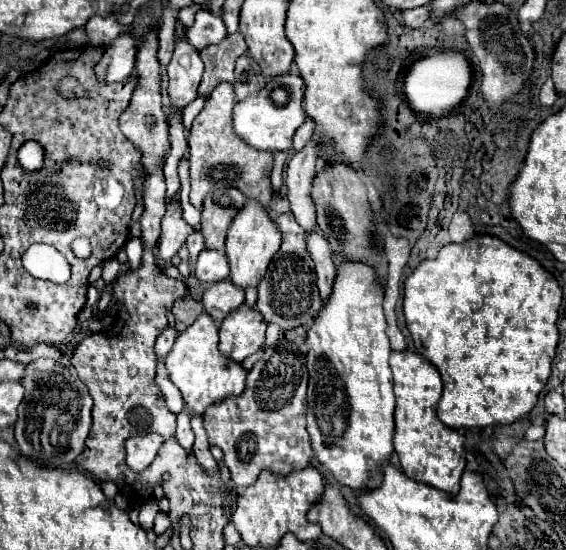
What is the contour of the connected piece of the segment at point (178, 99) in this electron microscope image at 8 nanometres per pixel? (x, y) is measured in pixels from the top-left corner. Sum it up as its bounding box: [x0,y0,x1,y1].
[166,36,204,116]

